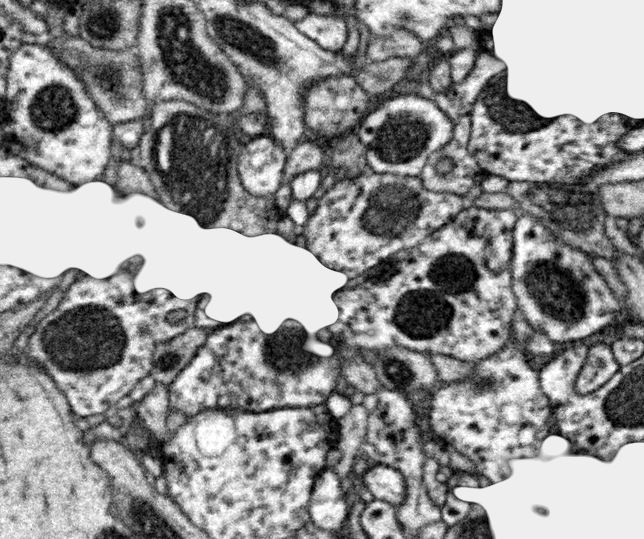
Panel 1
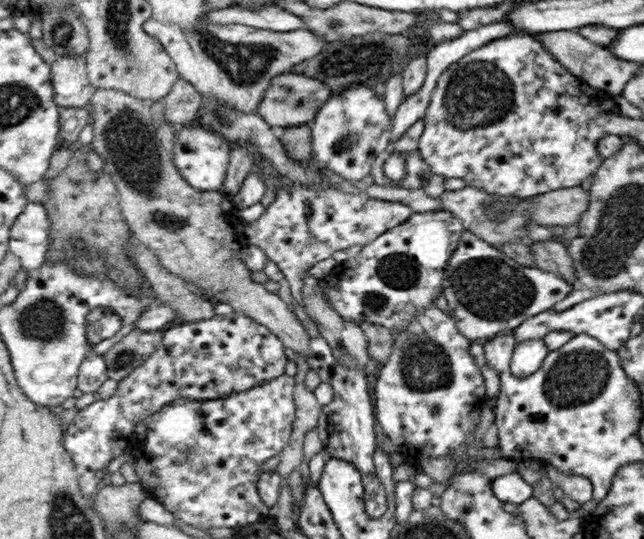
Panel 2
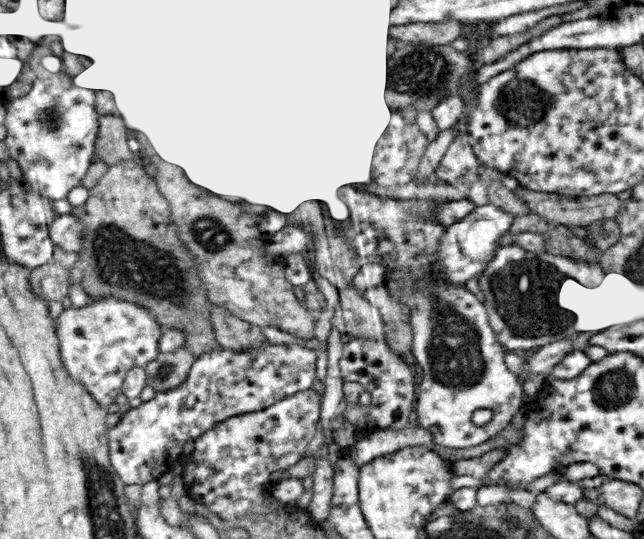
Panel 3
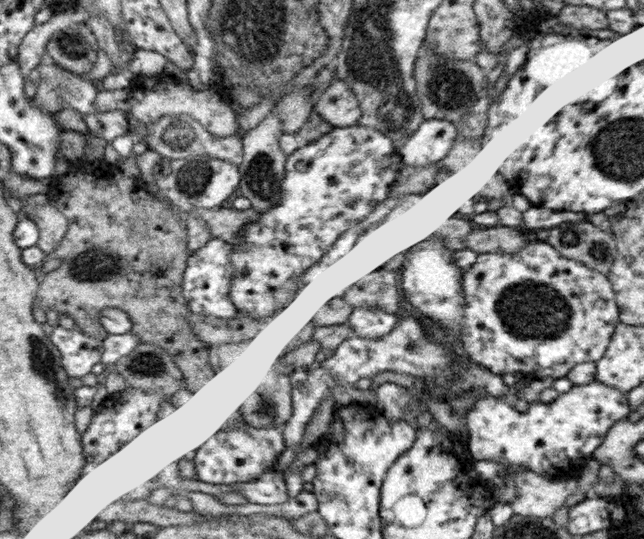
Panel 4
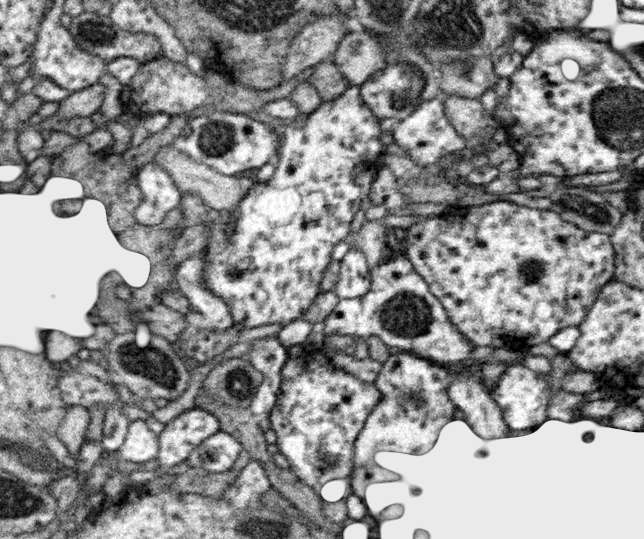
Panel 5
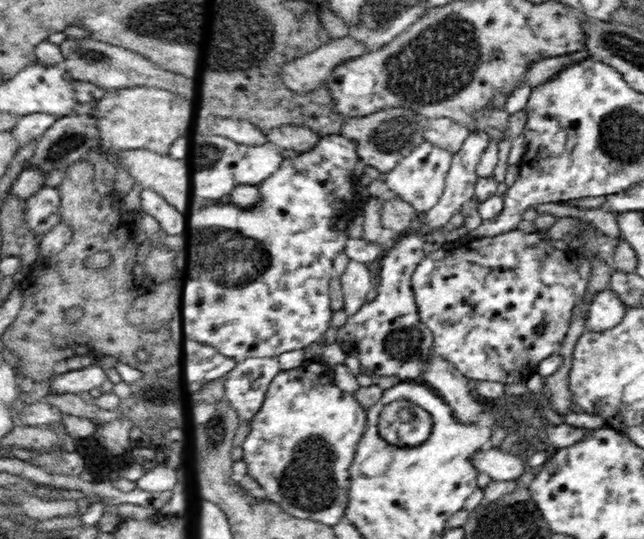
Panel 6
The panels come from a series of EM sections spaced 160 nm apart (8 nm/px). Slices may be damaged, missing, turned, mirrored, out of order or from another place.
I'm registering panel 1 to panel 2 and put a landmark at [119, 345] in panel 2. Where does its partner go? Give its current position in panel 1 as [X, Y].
[158, 352]

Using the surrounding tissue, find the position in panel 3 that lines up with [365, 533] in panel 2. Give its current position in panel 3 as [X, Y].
[406, 528]

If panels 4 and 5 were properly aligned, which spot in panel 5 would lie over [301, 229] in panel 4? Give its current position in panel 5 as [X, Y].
[313, 200]

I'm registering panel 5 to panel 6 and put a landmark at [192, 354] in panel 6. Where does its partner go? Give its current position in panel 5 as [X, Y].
[202, 326]

